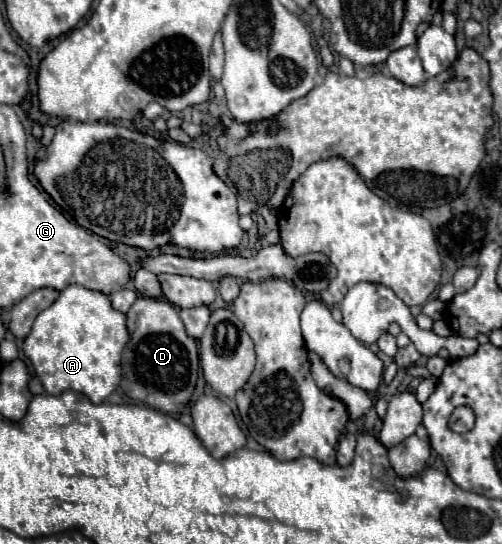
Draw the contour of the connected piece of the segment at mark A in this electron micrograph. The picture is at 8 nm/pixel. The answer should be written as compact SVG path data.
M69 285L49 309L37 315L23 343L23 351L31 359L35 375L49 395L71 389L99 403L105 401L121 381L121 351L127 341L127 315L113 309L109 295L95 293L81 285Z

